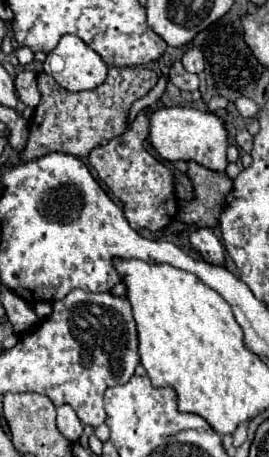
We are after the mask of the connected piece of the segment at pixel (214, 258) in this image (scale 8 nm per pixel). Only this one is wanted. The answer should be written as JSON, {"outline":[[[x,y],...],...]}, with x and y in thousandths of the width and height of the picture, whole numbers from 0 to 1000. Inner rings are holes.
{"outline":[[[736,499],[706,512],[706,534],[751,556],[766,573],[833,578],[833,538],[781,499]]]}

